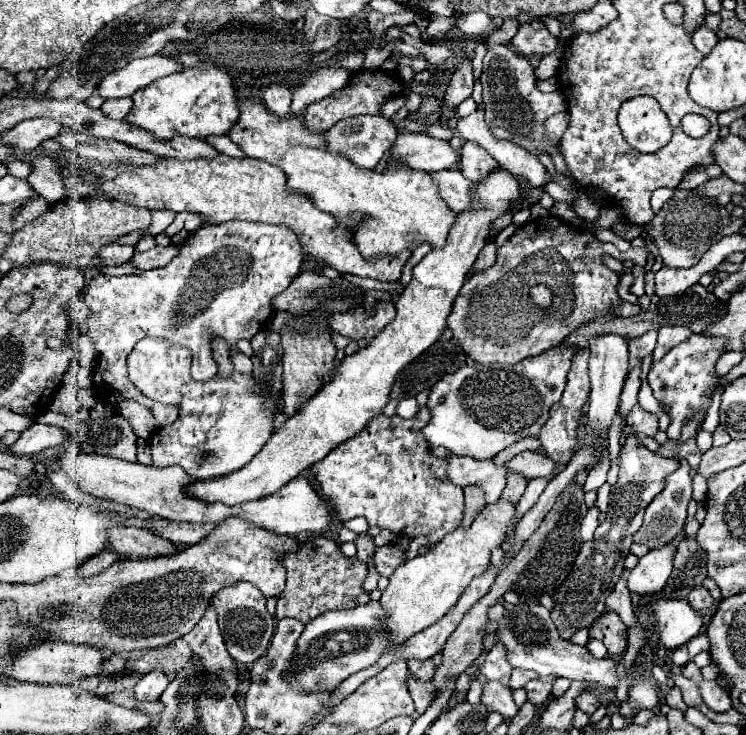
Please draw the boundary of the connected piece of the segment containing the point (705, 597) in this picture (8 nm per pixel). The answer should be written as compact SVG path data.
M698 586L698 588L694 588L694 590L688 594L688 604L690 604L694 610L702 612L702 610L712 608L714 600L712 600L712 596L710 596L710 592L708 592L706 588Z

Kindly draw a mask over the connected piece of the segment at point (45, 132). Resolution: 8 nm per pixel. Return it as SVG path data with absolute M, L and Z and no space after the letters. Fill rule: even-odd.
M30 118L16 124L12 130L4 134L4 142L20 148L20 150L34 150L40 146L42 140L54 138L62 130L62 124L50 118Z

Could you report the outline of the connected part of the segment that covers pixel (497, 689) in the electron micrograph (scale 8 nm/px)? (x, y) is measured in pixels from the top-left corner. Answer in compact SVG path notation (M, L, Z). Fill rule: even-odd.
M496 682L484 684L482 704L492 712L500 712L504 718L514 718L520 710L512 698L512 690L502 684L496 684Z

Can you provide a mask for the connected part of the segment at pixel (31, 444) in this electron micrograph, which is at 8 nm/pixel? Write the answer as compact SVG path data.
M34 422L30 428L26 428L20 434L16 444L10 446L10 452L12 454L36 454L36 452L42 452L42 450L46 450L50 446L58 446L64 440L66 438L62 436L60 428Z

